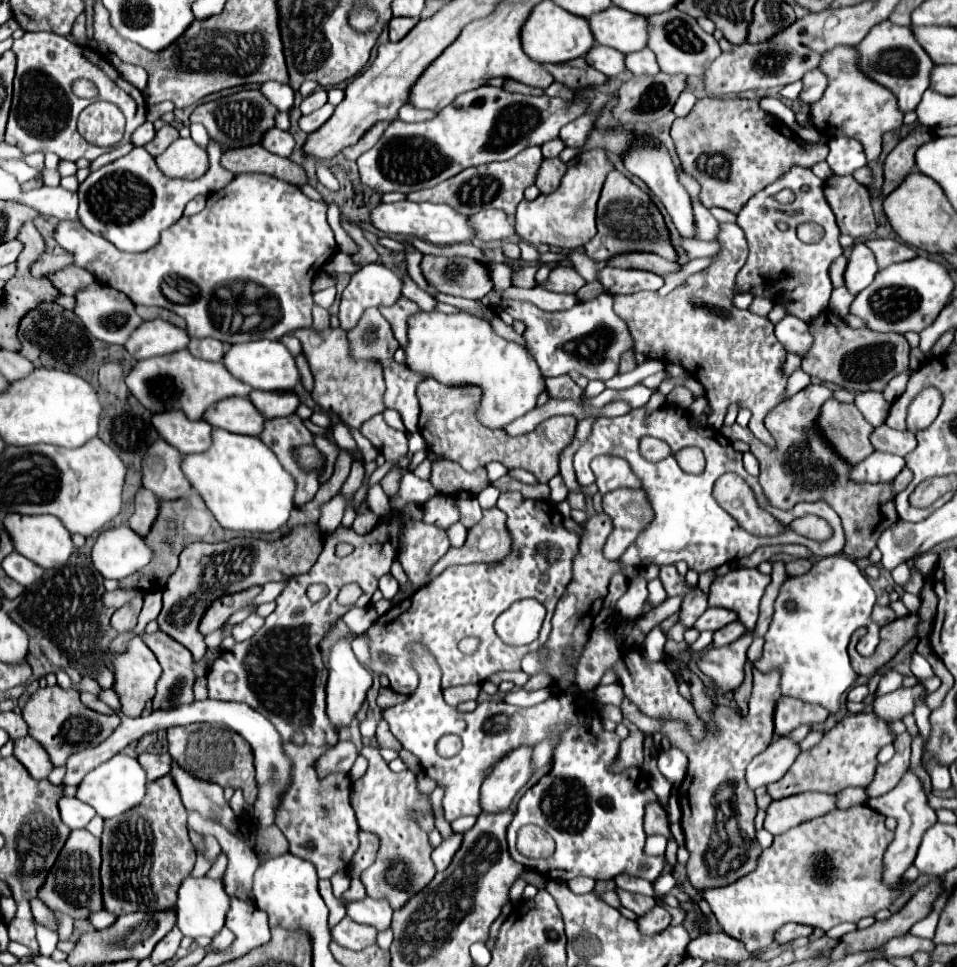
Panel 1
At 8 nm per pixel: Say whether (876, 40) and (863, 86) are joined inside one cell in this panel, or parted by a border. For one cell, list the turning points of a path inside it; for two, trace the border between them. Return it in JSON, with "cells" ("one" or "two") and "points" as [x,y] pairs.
{"cells":"two","points":[[857,46],[859,65],[862,72],[873,78],[878,84],[882,84],[882,86],[892,91],[892,94],[897,98],[899,111],[903,115]]}

